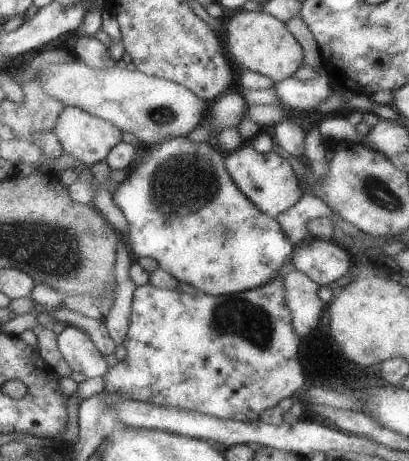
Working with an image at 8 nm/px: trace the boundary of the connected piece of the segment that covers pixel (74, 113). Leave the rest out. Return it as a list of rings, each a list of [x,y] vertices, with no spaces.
[[[64,106],[59,115],[57,115],[57,121],[51,129],[53,135],[59,140],[62,151],[71,155],[75,161],[79,164],[92,166],[98,161],[103,161],[105,156],[112,147],[115,147],[119,141],[121,141],[121,131],[113,123],[105,121],[99,117],[95,117],[78,107]]]

